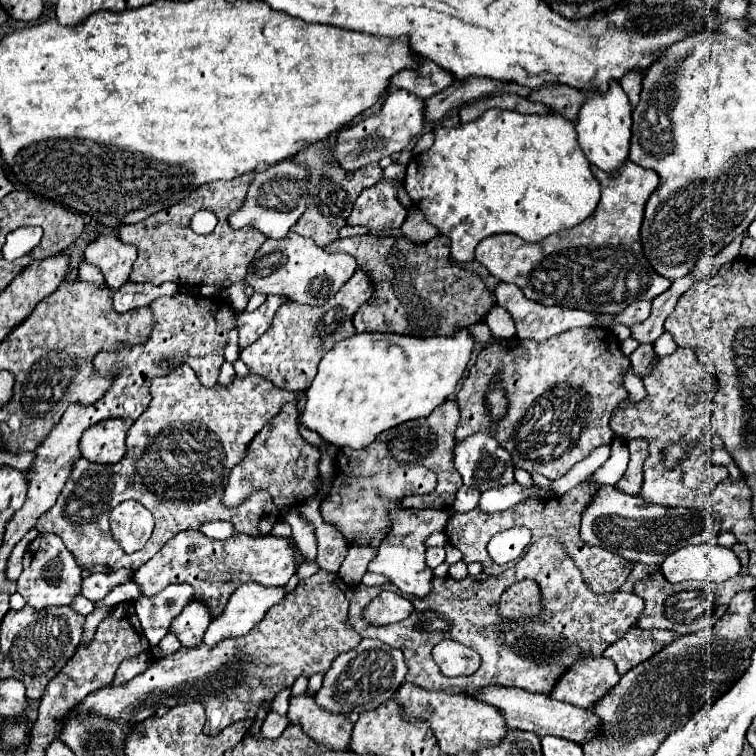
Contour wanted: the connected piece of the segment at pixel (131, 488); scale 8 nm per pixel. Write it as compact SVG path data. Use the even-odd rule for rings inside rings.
M188 365L174 367L168 375L152 379L150 385L152 401L148 409L134 421L134 425L128 429L126 437L126 455L118 465L96 465L88 459L78 459L74 463L72 473L52 509L48 509L44 515L38 517L36 529L40 533L56 533L62 537L64 545L72 555L76 555L76 561L80 567L88 571L116 571L116 569L140 569L152 555L156 555L162 545L172 539L180 531L188 529L200 529L208 521L232 521L236 527L236 533L246 535L268 535L272 525L278 521L278 509L272 503L270 495L266 491L256 491L240 503L240 507L224 507L222 495L224 487L228 483L228 475L234 465L242 461L246 455L248 443L254 439L254 435L280 411L280 407L288 401L296 401L296 395L286 389L278 389L268 379L260 375L234 375L230 385L216 383L214 387L204 387L196 373ZM134 499L140 501L156 519L156 527L152 531L152 537L144 545L144 549L126 555L120 551L120 546L114 541L109 525L110 511L126 501Z

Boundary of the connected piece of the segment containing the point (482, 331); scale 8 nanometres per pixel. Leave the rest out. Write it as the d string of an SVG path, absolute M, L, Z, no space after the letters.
M476 323L476 325L472 325L472 327L470 327L470 333L476 335L476 337L474 337L476 343L486 343L486 341L492 337L486 323Z

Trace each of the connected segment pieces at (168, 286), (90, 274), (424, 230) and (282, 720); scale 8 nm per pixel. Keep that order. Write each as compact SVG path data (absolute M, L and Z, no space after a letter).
M124 283L118 291L114 291L114 311L126 313L136 307L146 307L158 297L170 297L178 295L180 289L176 283L162 283L162 285L152 285L152 283Z
M86 261L80 263L80 279L82 281L90 281L90 283L94 281L96 285L104 285L104 277L102 277L100 269L90 265L90 263L86 263Z
M414 209L414 213L404 221L400 231L412 243L426 243L438 235L438 229L434 225L430 225L418 209Z
M270 711L262 723L262 729L260 733L266 737L266 739L276 739L284 729L288 727L288 717L280 717L278 713Z

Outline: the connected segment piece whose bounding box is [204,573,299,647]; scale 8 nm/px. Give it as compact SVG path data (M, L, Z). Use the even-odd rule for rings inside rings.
M295 573L286 587L264 587L264 585L260 585L260 583L244 583L244 585L240 585L240 587L232 593L232 597L228 599L222 615L216 617L216 619L210 623L208 631L204 633L204 643L206 643L208 647L214 647L216 643L220 643L220 641L224 641L224 639L236 639L236 637L246 635L248 631L252 631L252 629L264 619L264 615L270 611L270 607L276 605L276 603L280 603L280 599L284 599L284 595L288 595L288 591L294 591L298 583L299 579Z

